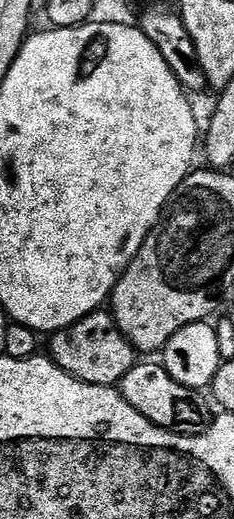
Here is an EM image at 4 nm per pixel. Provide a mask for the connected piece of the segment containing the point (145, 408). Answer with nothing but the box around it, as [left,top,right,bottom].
[118,362,214,436]

